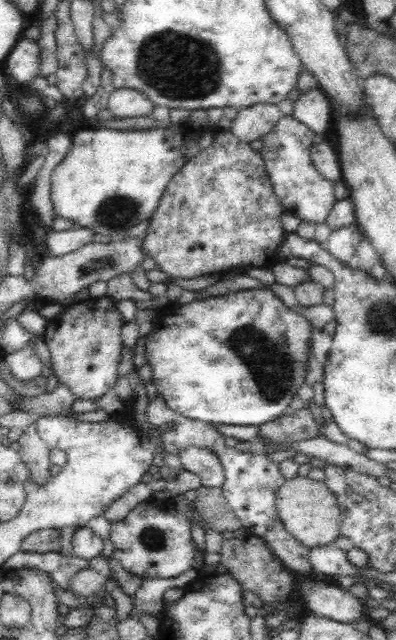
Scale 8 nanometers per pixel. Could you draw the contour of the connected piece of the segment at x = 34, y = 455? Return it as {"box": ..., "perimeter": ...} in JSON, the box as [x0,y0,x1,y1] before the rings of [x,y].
{"box":[18,424,51,485],"perimeter":[[[31,424],[25,430],[25,433],[23,433],[18,442],[21,445],[18,454],[23,459],[23,462],[27,464],[27,468],[31,470],[28,481],[37,485],[49,482],[49,467],[51,465],[49,458],[50,449],[39,438],[39,434],[35,430],[35,424]]]}

